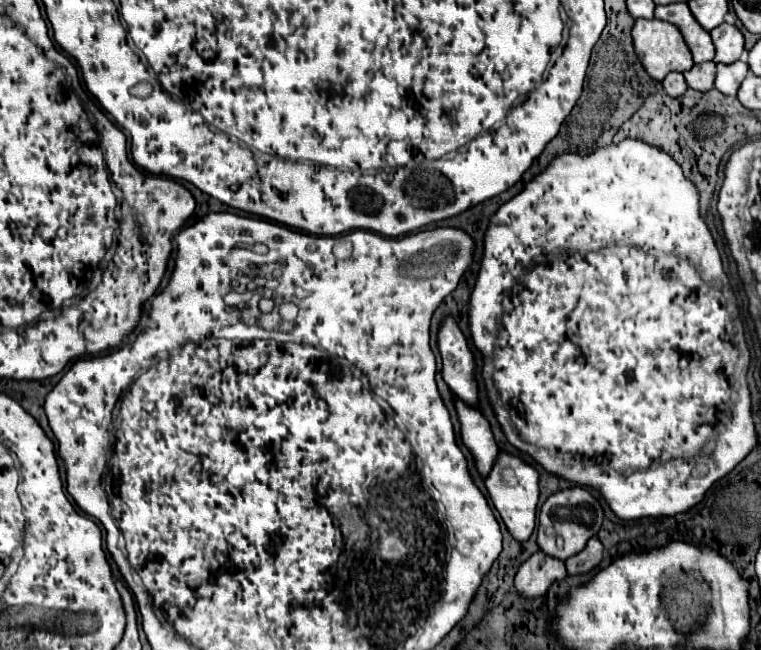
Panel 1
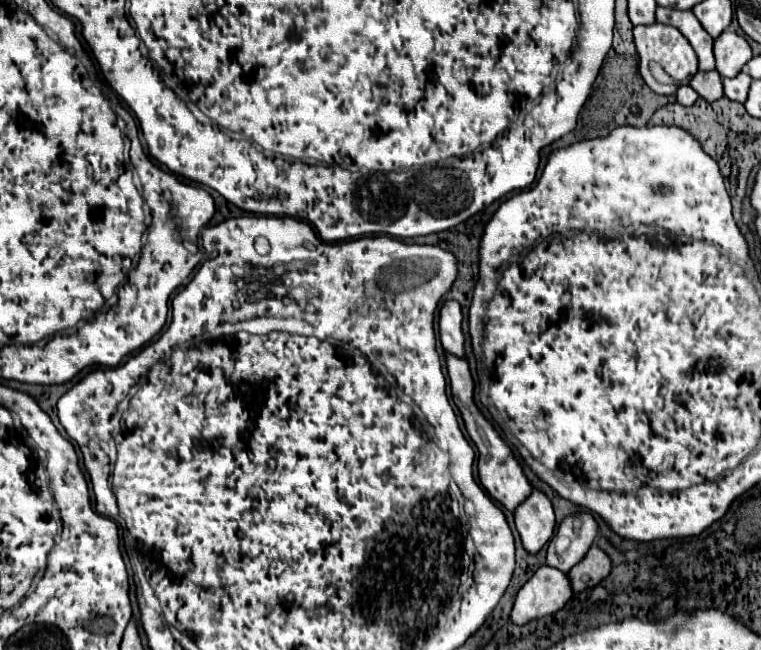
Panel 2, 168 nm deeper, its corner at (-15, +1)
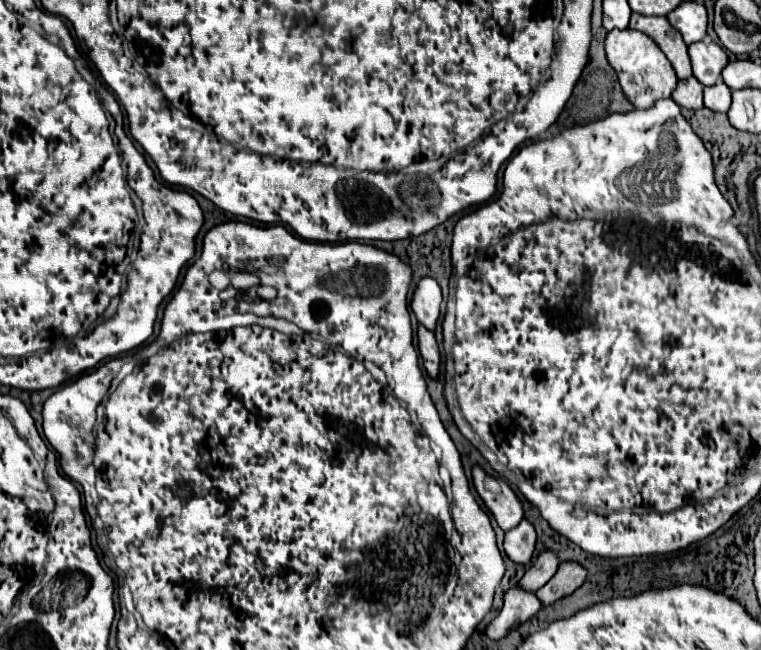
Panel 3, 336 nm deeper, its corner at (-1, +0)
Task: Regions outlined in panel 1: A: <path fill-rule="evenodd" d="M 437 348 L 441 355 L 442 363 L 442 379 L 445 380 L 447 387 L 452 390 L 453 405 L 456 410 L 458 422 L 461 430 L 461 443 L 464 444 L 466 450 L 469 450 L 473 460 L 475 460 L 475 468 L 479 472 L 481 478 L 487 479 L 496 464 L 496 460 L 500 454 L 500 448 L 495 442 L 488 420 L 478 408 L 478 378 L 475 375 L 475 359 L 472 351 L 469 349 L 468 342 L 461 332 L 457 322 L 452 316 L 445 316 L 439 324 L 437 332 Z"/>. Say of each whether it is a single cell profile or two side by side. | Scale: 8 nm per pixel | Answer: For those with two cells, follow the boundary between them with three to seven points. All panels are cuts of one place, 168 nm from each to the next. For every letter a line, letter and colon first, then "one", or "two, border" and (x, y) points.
A: two, border (453, 394), (456, 394), (473, 407), (478, 408)

